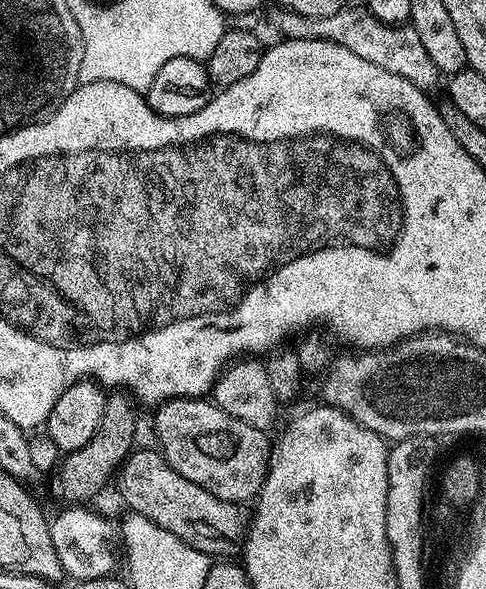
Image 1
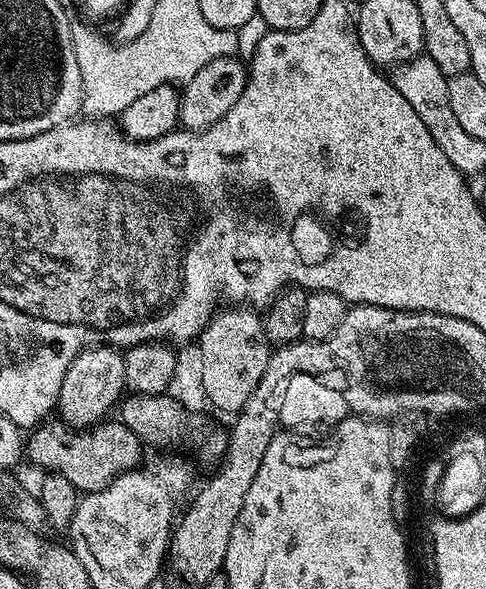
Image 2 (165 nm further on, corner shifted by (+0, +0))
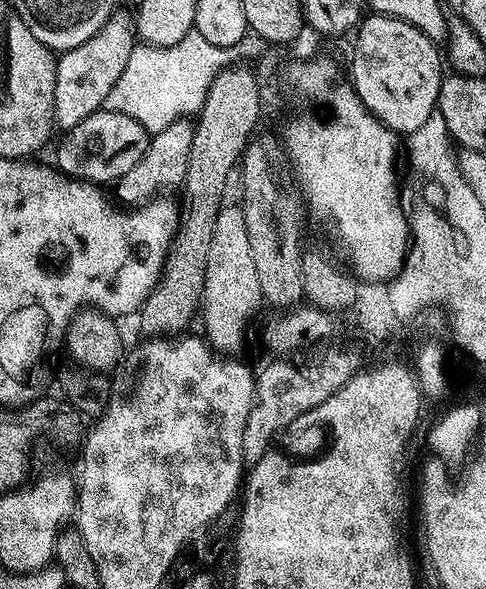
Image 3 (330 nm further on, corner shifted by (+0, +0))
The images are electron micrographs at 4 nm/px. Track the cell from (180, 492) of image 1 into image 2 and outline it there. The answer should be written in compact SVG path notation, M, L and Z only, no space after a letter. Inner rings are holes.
M108 418L90 428L70 428L63 420L52 419L31 429L29 436L32 437L26 440L27 459L29 456L38 467L44 468L40 470L45 473L57 472L66 478L66 482L70 482L77 493L102 490L115 476L131 472L141 463L142 441L119 419Z

